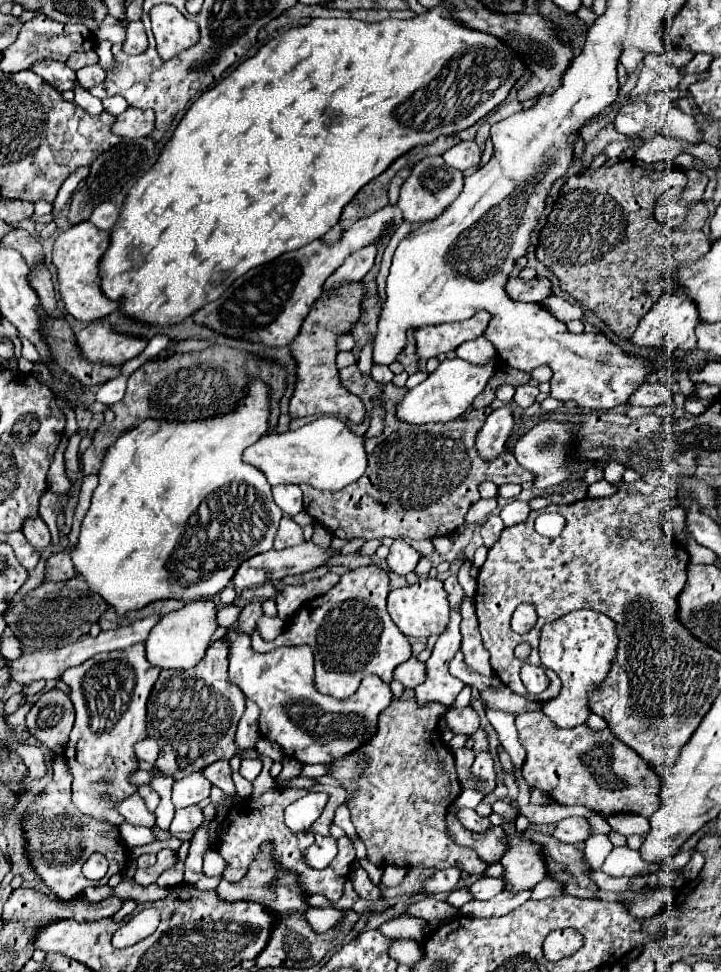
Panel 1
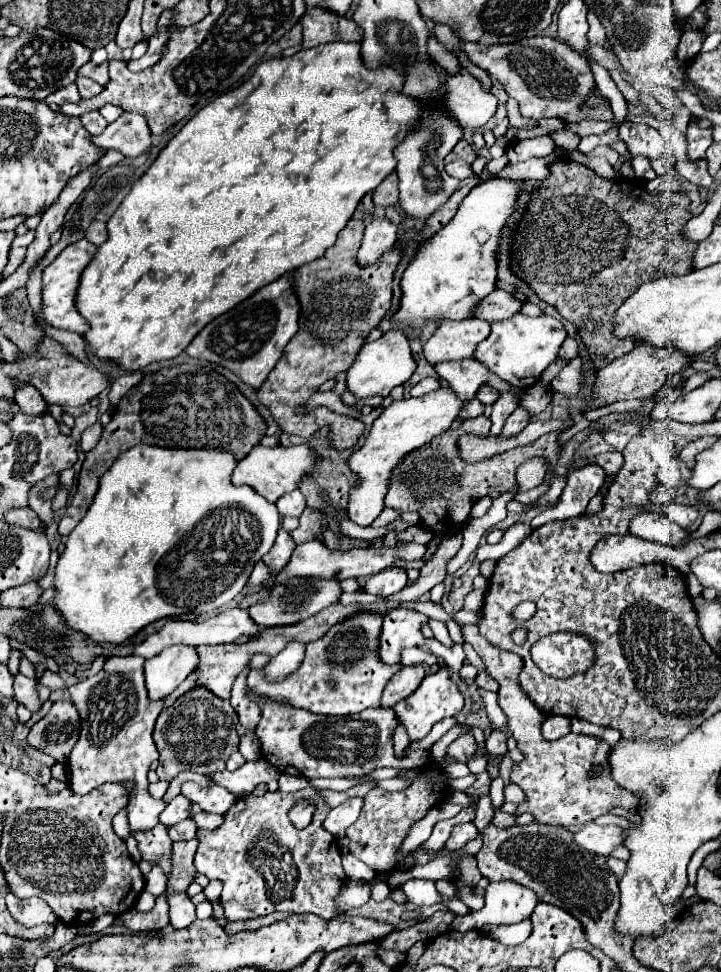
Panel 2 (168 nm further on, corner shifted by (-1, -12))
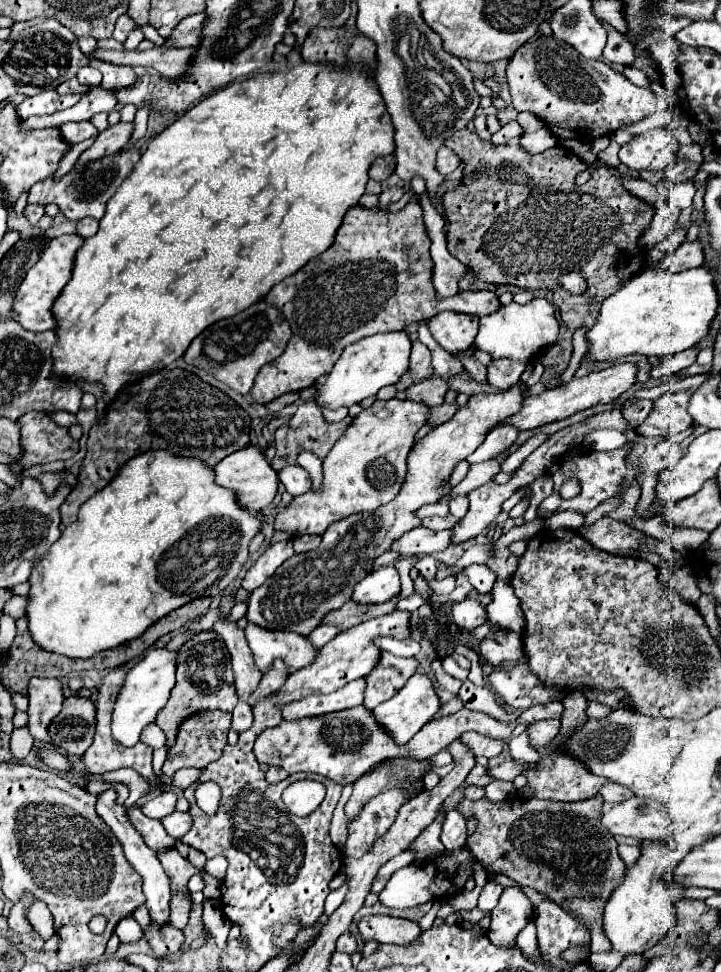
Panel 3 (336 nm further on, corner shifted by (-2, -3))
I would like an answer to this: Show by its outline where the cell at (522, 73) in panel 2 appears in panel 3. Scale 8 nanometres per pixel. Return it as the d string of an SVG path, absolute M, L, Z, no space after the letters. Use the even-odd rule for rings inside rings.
M538 37L520 47L508 61L506 75L512 105L518 111L528 111L542 119L558 139L592 143L624 125L642 121L646 115L654 113L656 105L656 97L650 89L636 87L604 61L586 63L586 59L556 37Z

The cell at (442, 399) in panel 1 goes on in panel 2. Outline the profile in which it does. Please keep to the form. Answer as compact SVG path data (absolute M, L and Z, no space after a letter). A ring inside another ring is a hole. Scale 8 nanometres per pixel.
M451 386L439 388L435 392L429 392L421 398L409 398L409 400L397 400L389 408L383 410L383 414L373 422L371 434L367 436L365 444L351 454L349 468L359 474L359 486L351 490L349 500L349 516L359 526L371 526L371 522L381 514L383 510L383 498L387 494L387 478L395 464L411 450L429 444L435 436L447 432L453 424L453 420L459 416L461 408L465 406L465 400L461 400Z

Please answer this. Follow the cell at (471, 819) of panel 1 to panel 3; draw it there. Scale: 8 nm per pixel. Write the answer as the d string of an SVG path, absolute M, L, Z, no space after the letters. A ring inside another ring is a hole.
M456 809L448 811L440 839L446 849L460 849L466 845L466 839L468 839L466 819Z

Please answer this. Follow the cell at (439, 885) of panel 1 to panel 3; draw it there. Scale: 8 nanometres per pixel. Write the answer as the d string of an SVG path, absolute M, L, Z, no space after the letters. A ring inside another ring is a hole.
M488 881L480 893L480 899L478 899L478 909L482 911L492 911L496 905L498 905L498 899L502 895L504 887L500 883L494 883L494 881Z

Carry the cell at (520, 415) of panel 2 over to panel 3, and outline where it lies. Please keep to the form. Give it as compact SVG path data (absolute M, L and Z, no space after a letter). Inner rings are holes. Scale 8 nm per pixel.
M496 427L486 435L484 443L476 449L476 453L468 457L468 463L474 465L474 463L490 461L496 455L504 453L516 439L518 439L518 431L512 431L512 427Z

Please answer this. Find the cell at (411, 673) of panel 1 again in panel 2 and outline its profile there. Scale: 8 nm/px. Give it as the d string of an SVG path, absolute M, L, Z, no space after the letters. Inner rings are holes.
M421 664L417 666L405 666L403 670L399 670L389 682L387 682L387 688L383 692L383 698L381 698L381 706L389 706L393 708L397 702L405 700L407 696L411 696L421 680L425 678L425 670Z

